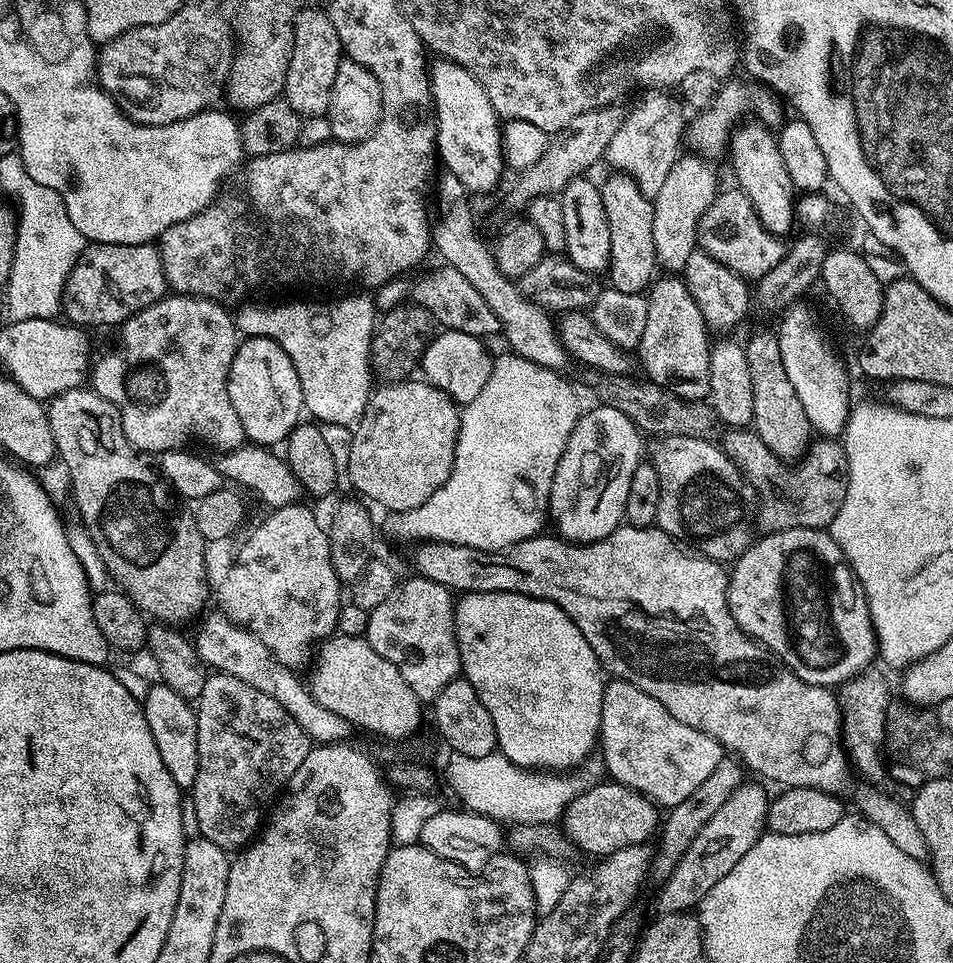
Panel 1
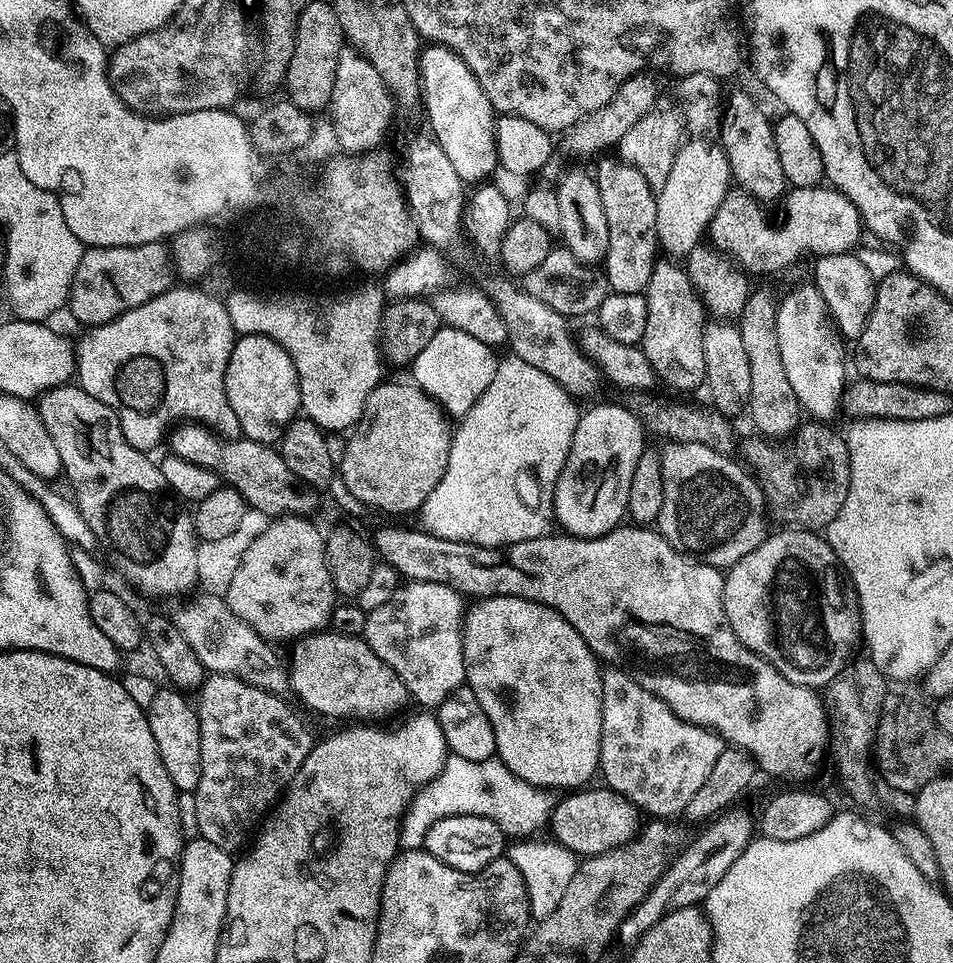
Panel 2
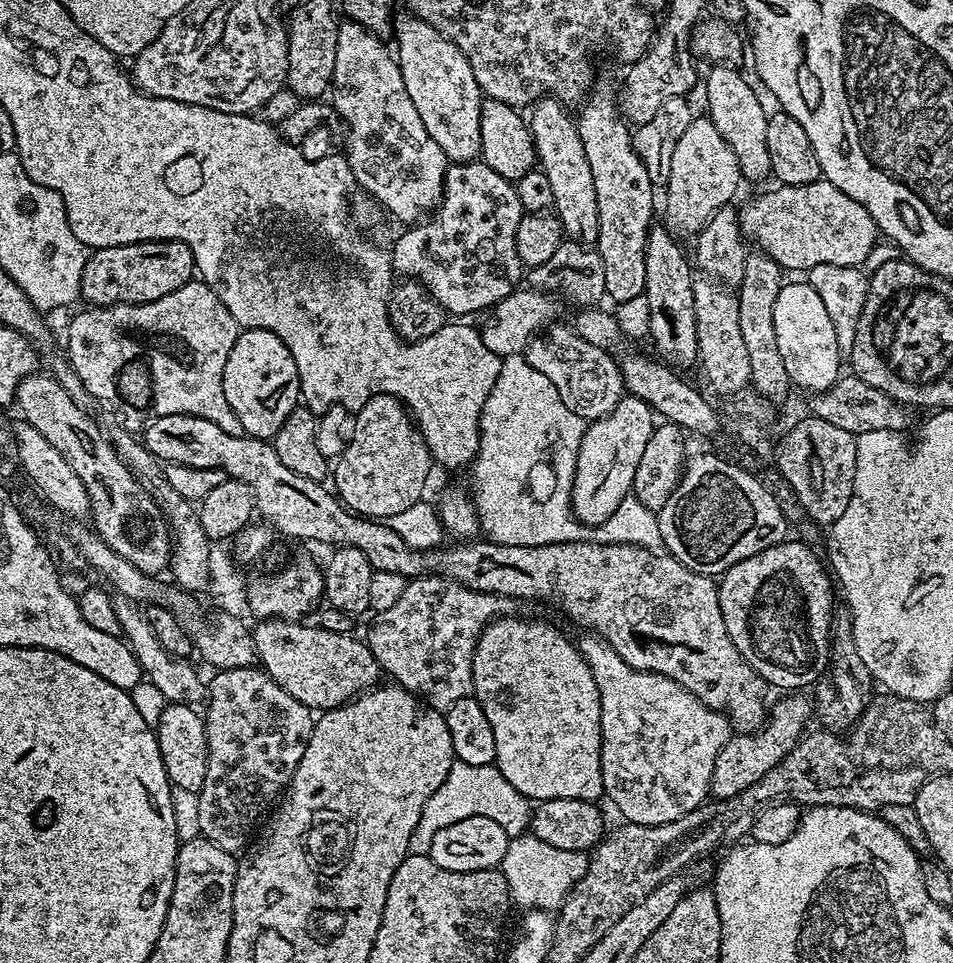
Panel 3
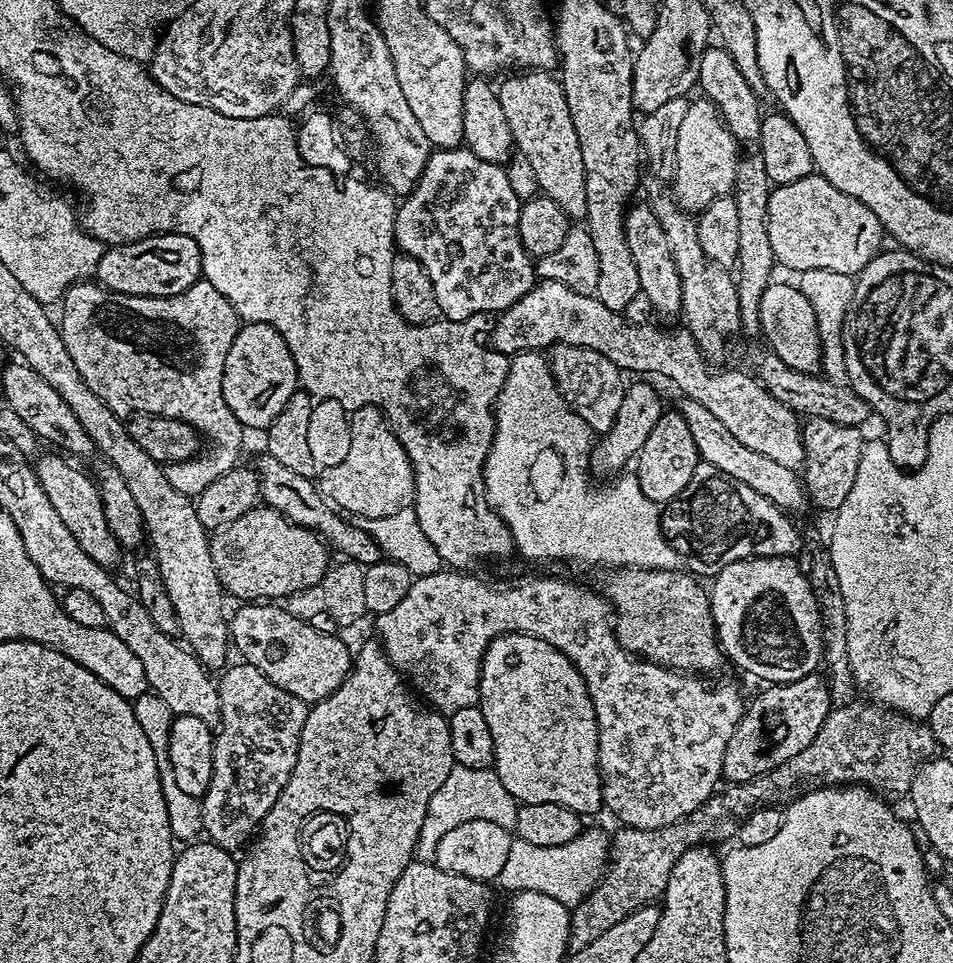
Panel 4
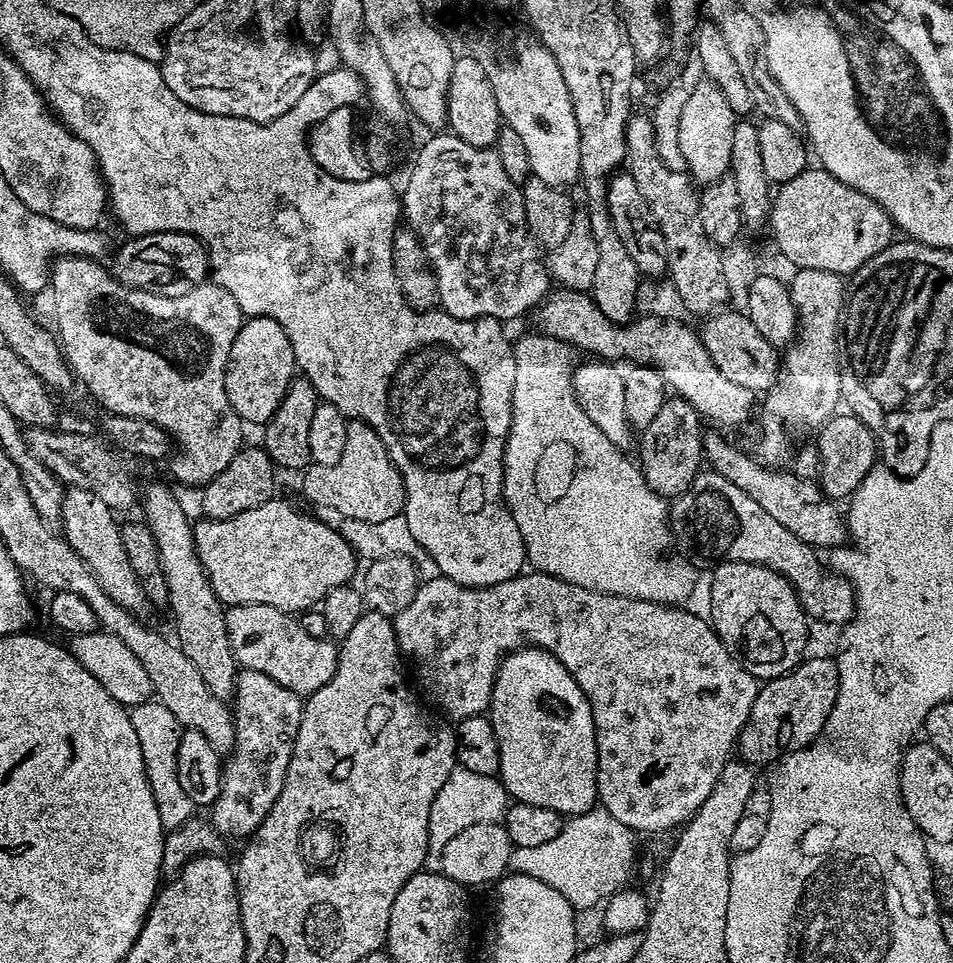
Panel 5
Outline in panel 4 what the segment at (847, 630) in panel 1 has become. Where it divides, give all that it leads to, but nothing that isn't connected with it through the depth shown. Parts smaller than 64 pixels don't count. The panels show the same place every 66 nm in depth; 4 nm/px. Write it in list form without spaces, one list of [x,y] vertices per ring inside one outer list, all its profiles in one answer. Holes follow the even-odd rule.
[[[754,556],[750,560],[739,560],[730,562],[722,571],[716,573],[710,580],[710,599],[712,601],[712,617],[716,623],[716,639],[720,642],[720,647],[729,661],[733,660],[744,672],[749,672],[752,676],[757,676],[760,680],[768,680],[769,685],[789,684],[795,680],[801,680],[813,675],[821,667],[824,654],[823,638],[821,636],[820,606],[816,601],[816,594],[808,580],[808,573],[803,567],[796,565],[797,561],[790,556]]]

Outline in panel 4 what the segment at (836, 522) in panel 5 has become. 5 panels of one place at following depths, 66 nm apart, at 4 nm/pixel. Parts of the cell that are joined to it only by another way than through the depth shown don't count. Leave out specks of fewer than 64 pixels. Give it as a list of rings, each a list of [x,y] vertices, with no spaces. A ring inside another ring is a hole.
[[[687,398],[681,399],[680,402],[678,411],[686,420],[686,426],[690,426],[690,438],[694,438],[694,446],[703,463],[718,466],[722,474],[730,474],[730,478],[738,478],[738,482],[744,482],[746,486],[750,486],[750,490],[758,490],[762,498],[774,502],[774,506],[784,512],[797,514],[796,512],[802,511],[804,507],[809,507],[808,493],[801,477],[795,471],[786,469],[781,463],[738,442],[721,420],[710,414],[701,402]]]

